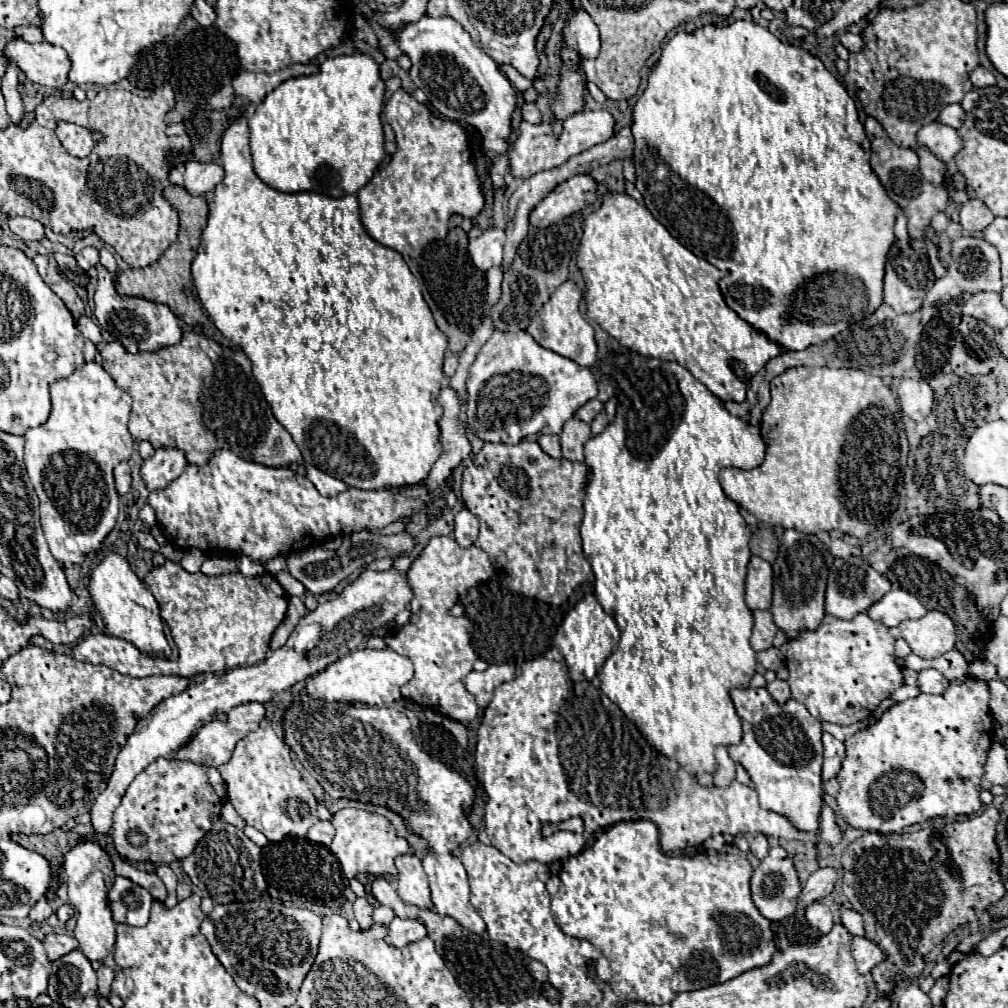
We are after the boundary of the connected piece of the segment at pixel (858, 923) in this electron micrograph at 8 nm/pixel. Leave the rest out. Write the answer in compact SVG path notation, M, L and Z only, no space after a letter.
M839 907L839 915L841 915L841 923L847 927L847 931L851 935L861 935L865 937L865 929L863 929L863 919L857 911L853 909L847 909L847 907Z

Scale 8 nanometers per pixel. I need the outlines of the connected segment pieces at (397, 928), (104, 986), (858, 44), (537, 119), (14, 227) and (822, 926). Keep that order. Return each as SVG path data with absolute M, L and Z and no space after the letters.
M395 917L393 923L389 925L387 929L387 937L385 941L391 945L391 947L403 947L403 945L409 945L409 943L415 943L419 939L425 937L425 927L419 923L419 921L411 921L411 919L399 919Z
M101 965L101 967L97 969L97 979L99 979L99 993L101 993L105 999L109 999L109 995L111 995L111 981L113 981L113 969Z
M839 33L839 41L841 41L843 47L847 47L849 51L861 51L861 49L863 49L863 39L861 39L861 35Z
M523 103L521 105L521 115L527 123L541 123L541 113L535 107L535 103Z
M9 217L9 229L25 241L41 241L45 237L43 225L31 217Z
M813 903L807 907L805 917L809 921L809 925L817 927L821 933L829 933L833 929L833 915L829 911L829 907L825 907L823 903Z

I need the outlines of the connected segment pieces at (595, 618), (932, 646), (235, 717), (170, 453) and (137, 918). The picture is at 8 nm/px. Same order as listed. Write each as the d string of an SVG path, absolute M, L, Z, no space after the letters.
M585 595L563 619L561 627L557 629L553 643L559 649L559 653L563 655L563 661L567 665L567 673L571 681L591 681L597 671L601 669L603 661L615 651L615 645L619 641L619 629L613 621L613 617L609 617L603 607L597 603L597 599L593 595Z
M929 611L921 619L903 621L899 629L911 651L921 659L935 659L955 647L955 625L941 611Z
M245 703L245 705L233 707L231 713L229 713L229 719L225 723L223 721L211 721L205 727L201 727L197 731L197 735L179 749L177 759L191 761L191 763L197 763L197 765L205 765L205 767L219 767L219 765L227 763L231 759L231 753L233 753L237 741L243 739L247 733L255 731L259 727L259 723L263 721L263 717L265 717L263 705L257 705L257 703L247 705Z
M157 449L153 457L141 463L141 479L149 491L165 489L187 467L187 459L179 449Z
M115 877L109 889L109 907L117 923L147 925L153 897L147 889L135 885L125 877Z

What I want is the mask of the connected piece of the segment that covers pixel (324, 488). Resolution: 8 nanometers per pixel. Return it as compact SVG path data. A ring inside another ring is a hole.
M315 467L307 469L307 479L317 487L317 491L321 495L327 495L327 497L335 497L335 495L347 491L347 485L343 481L339 481L339 479L331 477L331 475L315 469Z

